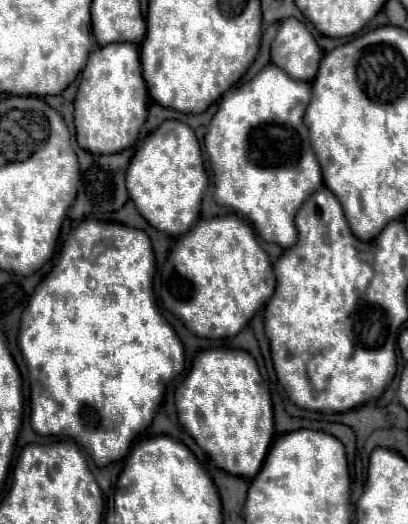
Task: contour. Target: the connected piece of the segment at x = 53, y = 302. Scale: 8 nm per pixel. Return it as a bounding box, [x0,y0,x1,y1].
[18,221,184,467]

